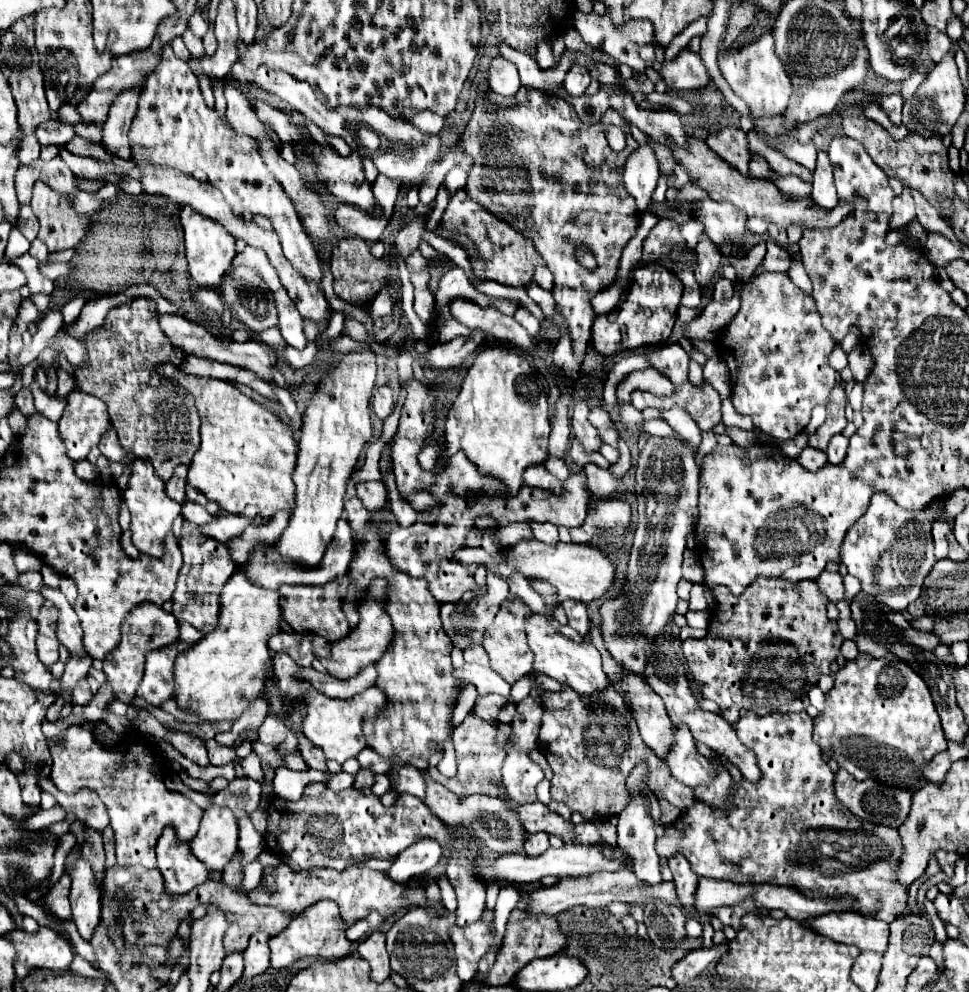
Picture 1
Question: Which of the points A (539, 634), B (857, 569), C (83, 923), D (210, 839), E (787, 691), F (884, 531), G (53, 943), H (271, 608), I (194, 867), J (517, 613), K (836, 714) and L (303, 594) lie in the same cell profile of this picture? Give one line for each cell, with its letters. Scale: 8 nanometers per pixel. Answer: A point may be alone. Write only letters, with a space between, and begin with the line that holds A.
A
B F
C
D
E
G
H
I
J
K
L

